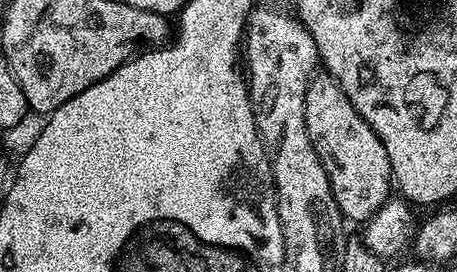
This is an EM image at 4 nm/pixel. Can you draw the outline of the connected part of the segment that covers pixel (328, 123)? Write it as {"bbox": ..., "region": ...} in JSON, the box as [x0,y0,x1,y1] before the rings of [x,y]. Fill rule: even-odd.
{"bbox":[306,72,393,223],"region":[[[327,72],[315,74],[306,88],[306,132],[310,132],[310,140],[326,168],[341,215],[349,223],[367,222],[388,201],[393,189],[390,156],[386,156],[374,128],[358,116],[358,108],[350,104],[346,92]]]}

